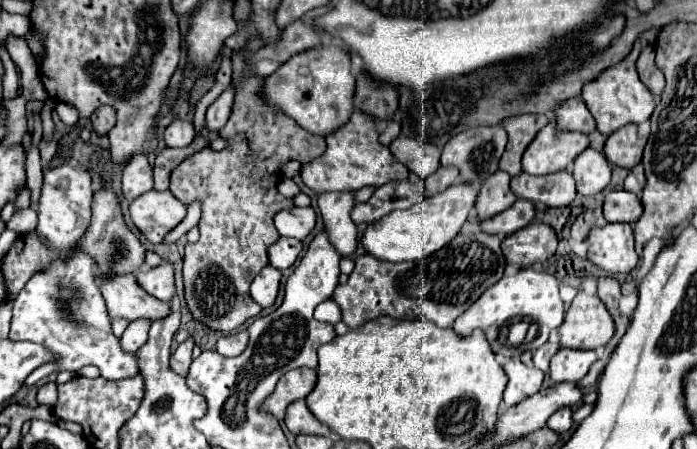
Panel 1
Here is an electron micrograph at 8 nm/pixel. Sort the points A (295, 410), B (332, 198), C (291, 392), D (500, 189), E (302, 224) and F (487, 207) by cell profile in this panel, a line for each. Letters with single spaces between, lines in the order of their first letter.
A
B
C
D F
E

